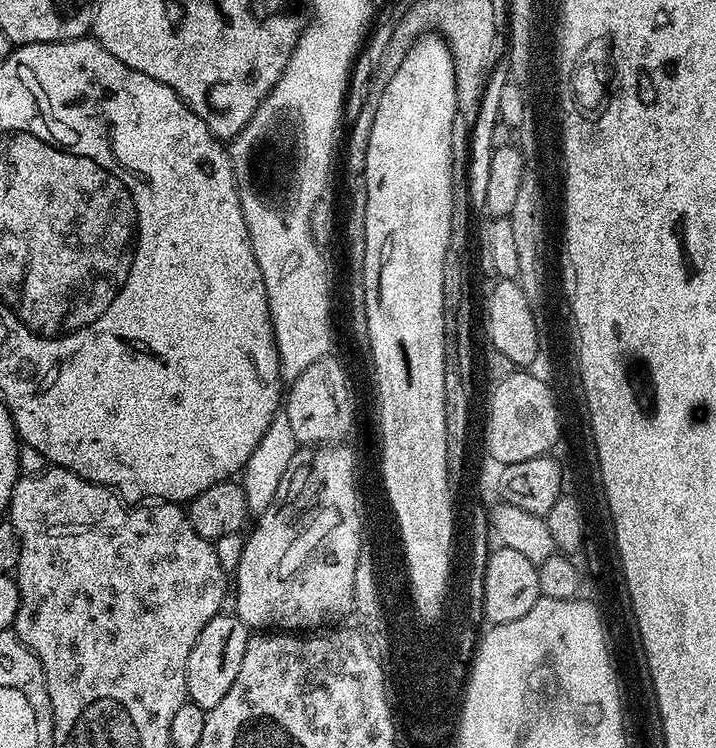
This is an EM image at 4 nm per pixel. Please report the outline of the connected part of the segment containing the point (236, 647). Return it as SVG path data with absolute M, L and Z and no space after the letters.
M221 614L210 618L206 626L198 634L194 642L194 650L190 650L190 662L186 666L186 686L188 687L188 700L205 710L218 706L222 698L226 698L226 690L234 686L234 678L238 678L238 669L242 666L242 654L246 654L246 642L250 635L248 625L243 624L235 614Z

